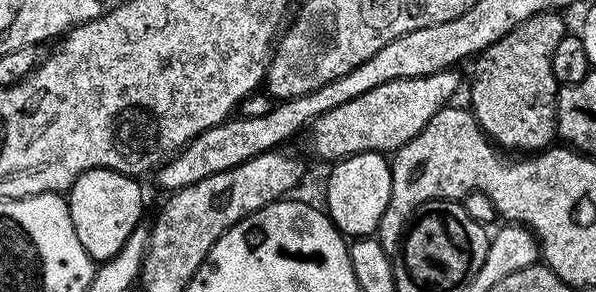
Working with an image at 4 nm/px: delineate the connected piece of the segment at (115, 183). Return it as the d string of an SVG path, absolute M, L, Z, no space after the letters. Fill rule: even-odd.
M100 167L80 175L69 188L67 202L71 225L75 225L75 237L79 237L79 245L87 249L94 261L115 257L115 253L123 249L127 237L131 237L131 233L142 222L141 210L145 207L145 199L137 183L140 182L134 176Z

